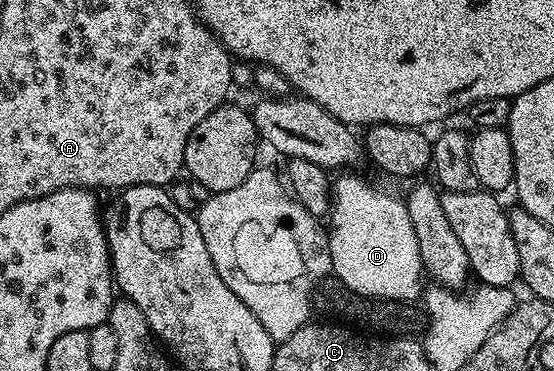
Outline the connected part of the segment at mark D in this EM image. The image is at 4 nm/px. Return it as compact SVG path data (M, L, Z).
M349 174L332 181L333 206L327 217L332 275L364 296L416 301L423 292L423 265L404 199L388 196L357 176L345 175Z

